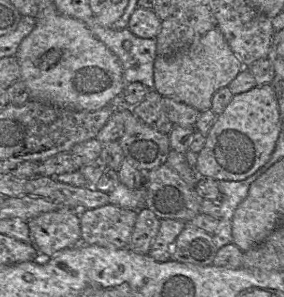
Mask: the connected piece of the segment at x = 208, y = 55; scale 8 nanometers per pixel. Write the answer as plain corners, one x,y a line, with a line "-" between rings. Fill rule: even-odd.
215,26
187,48
170,56
155,57
154,90
162,97
176,99
200,112
207,111
211,108
214,93
220,88
227,87
243,68
243,63

